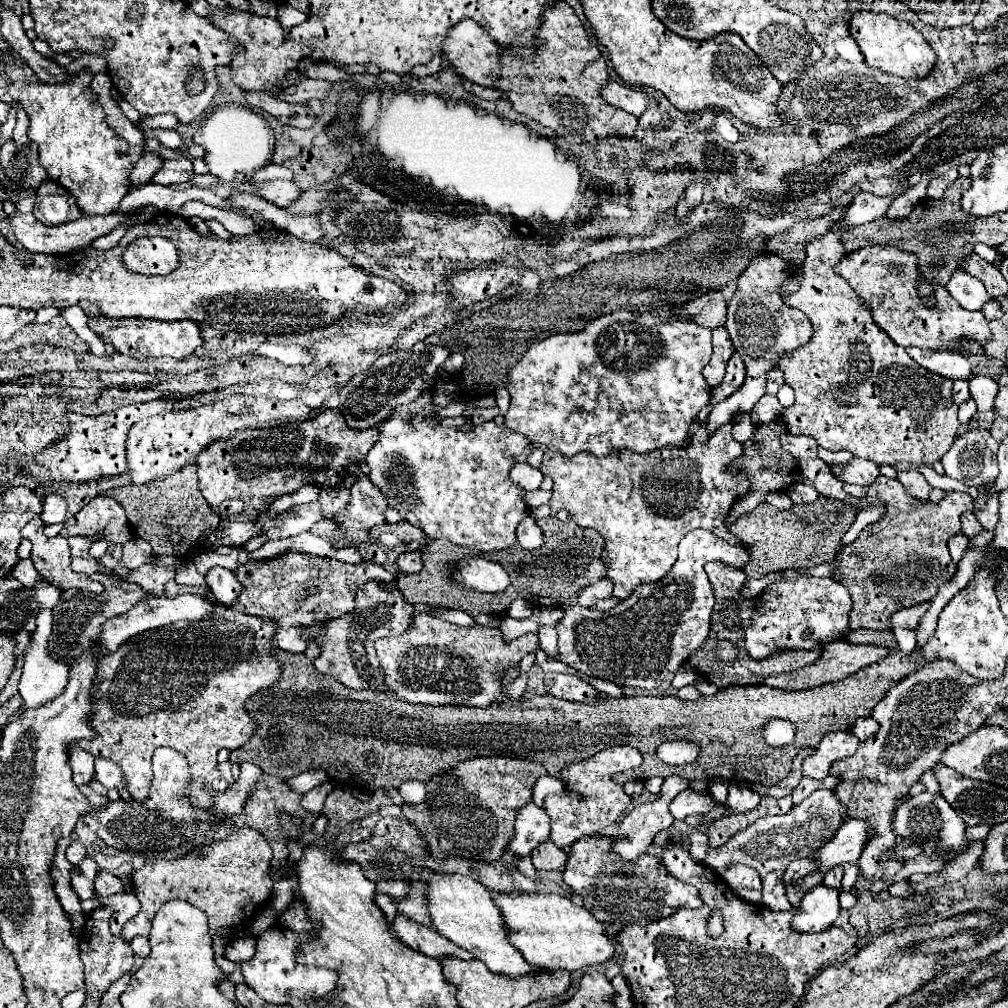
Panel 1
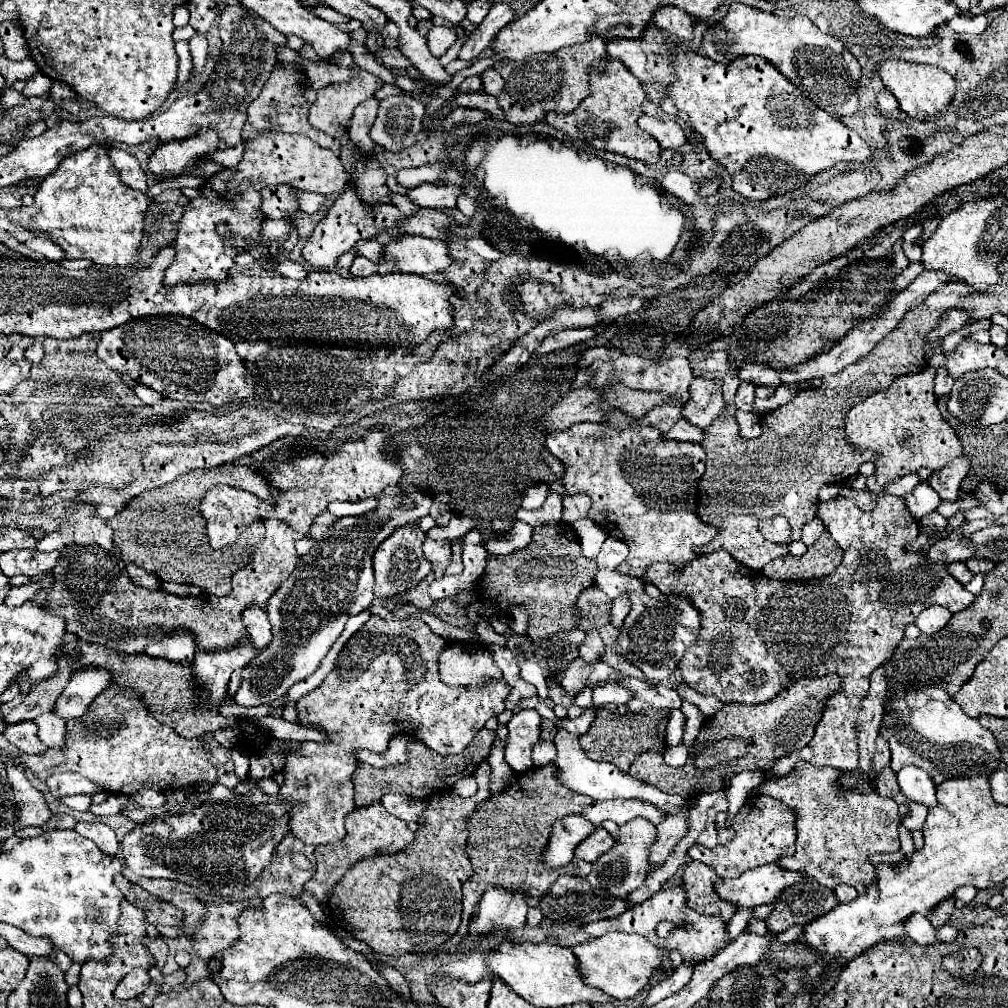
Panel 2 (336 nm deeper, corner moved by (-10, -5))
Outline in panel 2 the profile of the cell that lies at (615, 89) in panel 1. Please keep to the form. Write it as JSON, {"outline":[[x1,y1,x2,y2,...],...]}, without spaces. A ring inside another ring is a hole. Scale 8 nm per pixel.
{"outline":[[645,114,639,118,639,128,651,134,661,144,661,148,677,150,687,142,683,128,675,120,669,120,669,118,655,118]]}

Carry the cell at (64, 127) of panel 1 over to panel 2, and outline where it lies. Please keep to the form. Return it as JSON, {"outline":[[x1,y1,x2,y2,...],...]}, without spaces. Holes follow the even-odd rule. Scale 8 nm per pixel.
{"outline":[[99,144,67,156,59,168,41,182,33,194,33,206,11,208,7,216,13,224,31,230,35,236,43,236,59,244,65,258,85,258,95,266,137,266,141,240,147,232,143,222,149,202,168,188,199,189,203,182,201,178,182,175,159,181,143,194,119,180,105,146]]}

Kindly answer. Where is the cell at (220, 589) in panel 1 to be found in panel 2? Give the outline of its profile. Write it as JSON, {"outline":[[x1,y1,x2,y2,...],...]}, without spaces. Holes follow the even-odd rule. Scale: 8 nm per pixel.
{"outline":[[245,610,243,612,243,622,245,628,251,636,251,642,257,650,263,650,269,646,273,634,271,634,271,624,267,618,265,610]]}

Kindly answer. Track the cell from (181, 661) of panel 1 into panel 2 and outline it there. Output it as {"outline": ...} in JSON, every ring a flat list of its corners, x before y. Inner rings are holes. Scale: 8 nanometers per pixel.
{"outline":[[109,686,87,708,87,714,75,722,67,722,63,750,49,750,41,756,13,754,3,760,29,768,35,778,45,780,57,772,79,772,109,794,135,794,139,788,177,790,197,782,215,782,217,770,207,758,197,738,185,740,167,726,157,726,149,710,143,710,131,694]]}

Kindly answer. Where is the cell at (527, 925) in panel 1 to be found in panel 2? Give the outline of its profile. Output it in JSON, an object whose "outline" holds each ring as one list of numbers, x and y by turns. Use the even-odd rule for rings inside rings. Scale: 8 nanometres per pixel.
{"outline":[[607,932,601,938,575,946,573,952,579,958,579,970,583,970,583,980,587,980,587,984,593,988,605,990,617,1000,635,998,643,988,651,984,651,978,657,970,661,970,663,964,663,954,655,944,639,934,625,932]]}

